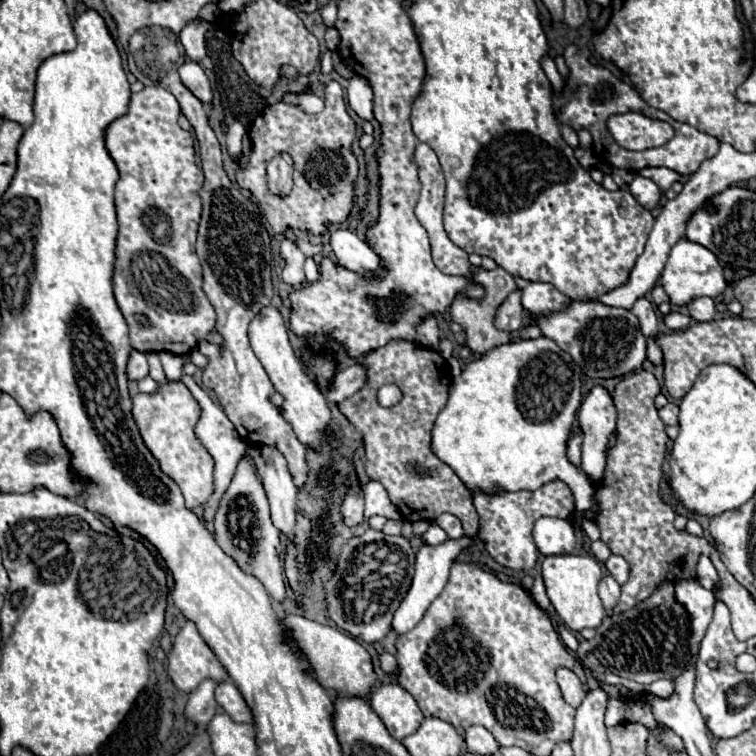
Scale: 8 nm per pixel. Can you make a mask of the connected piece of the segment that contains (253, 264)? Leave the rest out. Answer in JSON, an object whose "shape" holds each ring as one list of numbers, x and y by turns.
{"shape":[[168,71,166,77,152,81,144,73,136,73,144,85,160,85,168,89,180,103,182,113,190,119,198,143,200,143,200,157,204,167,204,187,200,191,200,197,204,201,202,221,198,229,198,243,196,253,202,265,202,289,212,303,218,319,216,319,216,333,222,337,222,345,202,341,198,343,198,351,204,353,210,363,204,369,202,381,206,387,212,387,220,399,220,405,224,407,224,413,234,423,238,435,248,441,250,445,276,445,284,457,288,459,288,469,294,477,294,483,300,487,306,481,306,461,304,453,306,447,298,441,294,435,294,429,280,417,280,409,270,403,270,395,274,393,272,383,268,381,268,375,260,363,260,359,254,355,248,339,248,325,260,313,262,307,270,305,272,301,272,281,270,281,270,267,272,267,272,245,270,235,264,227,260,209,252,195,240,191,232,185,228,179,224,167,222,167,222,151,220,143,208,123,208,117,204,113,202,101,196,99,190,89,180,81,178,71]]}

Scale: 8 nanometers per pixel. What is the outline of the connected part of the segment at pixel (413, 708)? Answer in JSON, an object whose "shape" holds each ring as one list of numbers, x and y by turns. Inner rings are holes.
{"shape":[[398,683,376,687,370,695,370,705,384,721,390,735,398,741,412,735,424,721,424,715,414,697]]}

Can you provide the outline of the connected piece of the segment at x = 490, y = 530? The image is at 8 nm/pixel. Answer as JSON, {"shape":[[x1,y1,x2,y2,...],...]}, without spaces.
{"shape":[[560,479,544,483,536,491,498,491,498,493,484,493,476,491,474,507,480,515,480,539,486,545,488,553,504,567,514,571,530,571,536,563,536,545,532,541,532,527,534,521,552,515,552,517,570,517,574,513,574,495,568,485]]}

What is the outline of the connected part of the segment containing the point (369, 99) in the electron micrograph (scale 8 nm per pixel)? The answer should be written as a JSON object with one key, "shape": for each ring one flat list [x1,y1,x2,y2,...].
{"shape":[[354,75,350,79,350,85,348,85,348,101,350,101,350,107,356,111,356,115,364,117,366,121,370,121,375,129,373,134,377,141,377,148,380,142,380,124,374,119,373,115,373,92,370,83,362,77,362,75]]}

